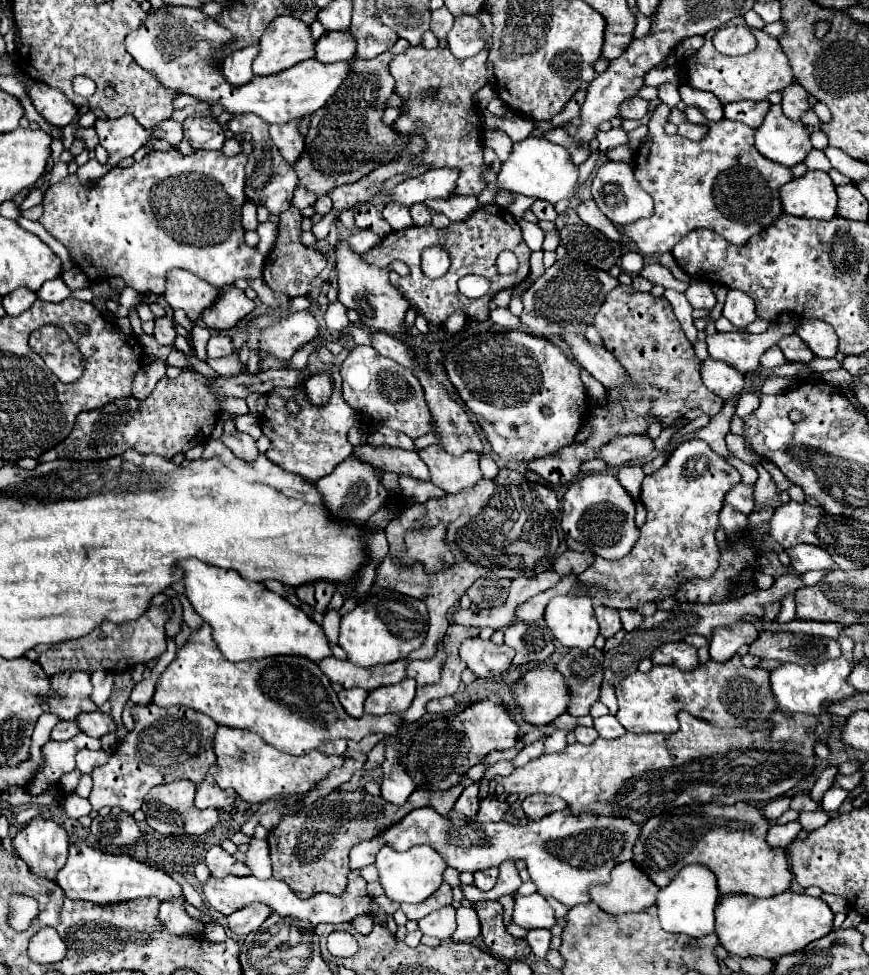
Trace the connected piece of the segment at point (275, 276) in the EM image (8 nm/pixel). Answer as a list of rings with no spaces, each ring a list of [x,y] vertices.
[[[289,208],[285,212],[279,214],[279,224],[277,224],[277,240],[275,240],[275,246],[273,250],[269,252],[267,260],[265,260],[265,270],[263,270],[263,280],[267,282],[267,286],[271,290],[277,290],[277,292],[283,292],[291,298],[295,296],[305,296],[305,294],[311,294],[313,288],[311,288],[311,278],[319,276],[325,266],[327,266],[327,260],[325,256],[315,250],[315,248],[307,248],[299,242],[299,236],[301,236],[301,212],[297,208]]]

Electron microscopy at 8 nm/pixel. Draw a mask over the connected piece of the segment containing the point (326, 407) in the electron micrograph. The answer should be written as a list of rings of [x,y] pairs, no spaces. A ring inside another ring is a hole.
[[[336,366],[333,367],[331,377],[335,390],[327,404],[323,404],[323,406],[309,404],[305,398],[305,392],[303,392],[305,384],[299,384],[297,388],[301,392],[295,394],[295,400],[299,402],[299,412],[291,414],[287,410],[287,400],[281,398],[279,394],[271,392],[271,394],[267,394],[267,406],[265,406],[265,412],[261,414],[261,430],[271,440],[271,446],[265,452],[265,456],[271,462],[285,468],[287,472],[295,472],[309,482],[317,482],[319,478],[331,474],[337,464],[341,464],[345,458],[353,456],[353,446],[347,440],[347,430],[349,430],[349,426],[355,426],[359,422],[359,416],[355,410],[349,408],[349,404],[341,396],[342,378]],[[275,436],[281,436],[283,446],[275,446],[275,440],[277,440]]]

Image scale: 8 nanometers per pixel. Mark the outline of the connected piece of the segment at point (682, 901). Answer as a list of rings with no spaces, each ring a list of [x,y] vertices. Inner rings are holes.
[[[693,864],[685,866],[665,888],[659,890],[657,894],[657,916],[661,922],[661,928],[665,932],[673,934],[687,934],[691,938],[701,938],[713,932],[715,928],[715,906],[719,900],[719,890],[717,890],[717,878],[707,866],[703,864]]]

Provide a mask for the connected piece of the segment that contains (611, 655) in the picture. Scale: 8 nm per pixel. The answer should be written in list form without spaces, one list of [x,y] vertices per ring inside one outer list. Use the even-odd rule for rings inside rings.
[[[781,576],[781,578],[775,580],[775,584],[769,590],[755,590],[753,594],[747,594],[747,596],[743,596],[739,600],[725,600],[725,602],[717,602],[717,604],[691,604],[691,602],[683,602],[683,604],[677,604],[673,610],[667,610],[667,612],[657,610],[653,616],[647,616],[637,630],[627,632],[625,638],[621,640],[621,644],[617,648],[613,648],[613,650],[609,650],[605,654],[605,660],[603,660],[603,682],[611,684],[611,686],[617,686],[623,678],[627,678],[629,674],[633,674],[635,672],[635,666],[643,658],[649,658],[649,654],[657,646],[667,644],[667,642],[679,642],[687,634],[701,634],[701,636],[707,636],[709,638],[713,628],[741,622],[741,616],[743,614],[763,616],[763,610],[761,610],[763,604],[781,600],[787,592],[795,592],[795,590],[799,590],[799,588],[804,586],[805,584],[801,578]]]

